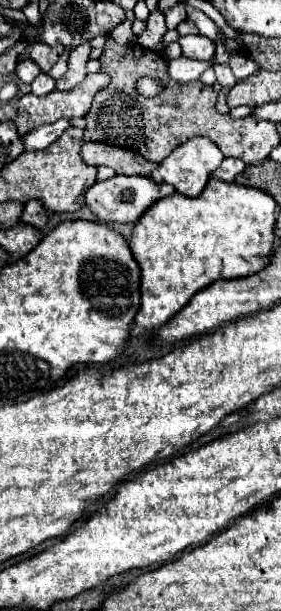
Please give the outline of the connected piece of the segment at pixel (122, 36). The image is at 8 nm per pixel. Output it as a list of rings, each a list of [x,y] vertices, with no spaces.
[[[123,21],[115,31],[111,31],[111,37],[117,43],[131,43],[135,39],[133,37],[133,31],[131,31],[131,21]]]

